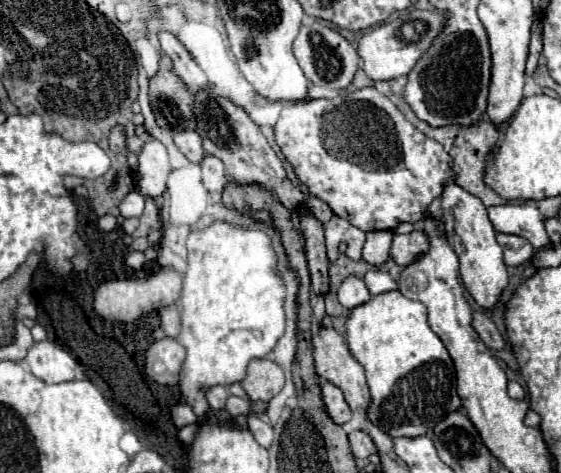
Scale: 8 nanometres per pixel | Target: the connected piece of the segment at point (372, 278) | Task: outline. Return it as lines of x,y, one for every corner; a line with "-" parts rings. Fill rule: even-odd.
369,269
363,277
367,289
371,295
379,295
379,293
387,293
387,291
393,291
397,289
397,281
383,269

